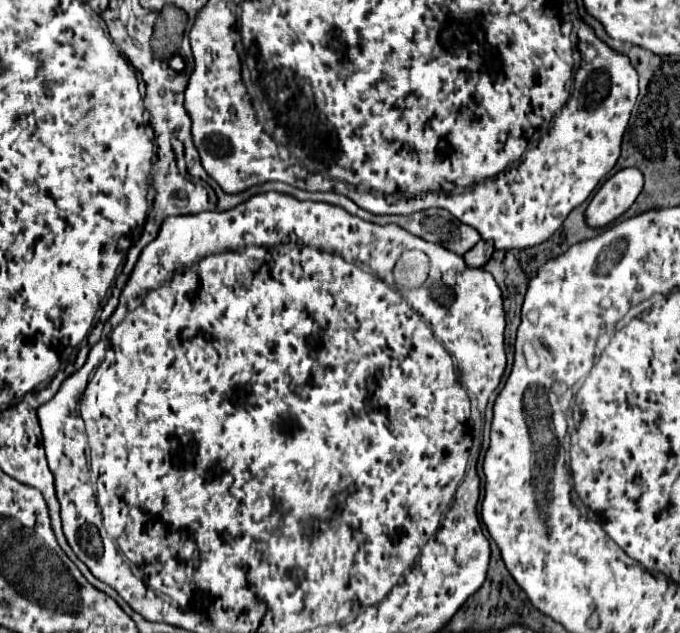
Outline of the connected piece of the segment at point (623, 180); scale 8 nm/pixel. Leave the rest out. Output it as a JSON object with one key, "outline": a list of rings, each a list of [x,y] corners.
{"outline":[[[621,169],[607,179],[585,209],[585,223],[591,229],[607,227],[621,217],[643,189],[643,175],[639,169]]]}

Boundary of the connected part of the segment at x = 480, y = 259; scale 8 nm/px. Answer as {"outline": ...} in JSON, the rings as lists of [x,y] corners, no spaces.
{"outline":[[[479,241],[473,249],[469,249],[465,255],[463,255],[463,259],[465,259],[465,263],[469,263],[469,267],[483,267],[487,261],[489,261],[489,257],[493,255],[493,243],[485,243],[485,241]]]}

